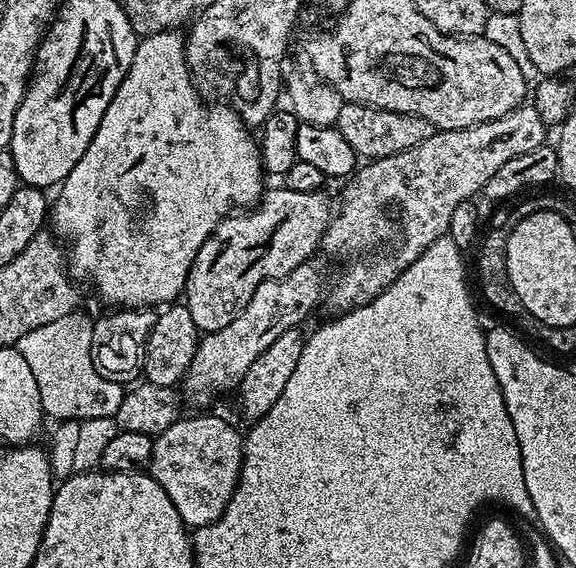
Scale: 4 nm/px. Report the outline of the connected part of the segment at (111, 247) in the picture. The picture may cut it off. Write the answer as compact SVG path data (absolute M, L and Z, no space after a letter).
M172 28L163 30L160 34L149 34L136 45L133 64L129 64L129 72L117 88L109 108L105 108L105 116L101 116L101 124L93 140L89 140L89 148L85 148L85 156L81 156L81 160L73 164L73 172L69 172L67 179L58 187L59 195L53 198L49 206L50 229L56 239L62 240L69 247L69 273L72 279L80 283L92 282L96 292L105 301L112 302L110 305L115 308L155 308L160 304L174 303L178 299L175 297L178 294L180 297L184 293L191 266L195 263L197 252L205 244L205 240L209 240L211 233L236 208L254 207L265 190L265 185L263 186L265 171L263 161L259 158L256 135L240 118L239 112L231 109L230 106L215 104L219 106L211 106L207 110L206 104L199 99L200 91L191 76L191 69L187 66L185 38L182 33L178 34L179 32L178 29Z

